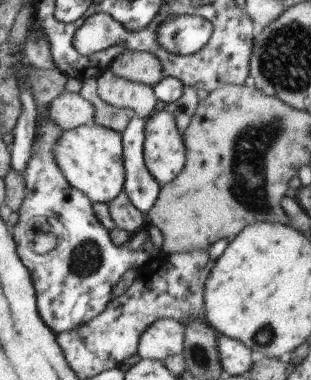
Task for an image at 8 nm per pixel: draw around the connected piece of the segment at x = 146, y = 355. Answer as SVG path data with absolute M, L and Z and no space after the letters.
M170 318L159 319L153 321L139 337L138 345L136 346L136 354L141 359L155 359L162 361L169 358L171 355L179 355L182 348L185 346L185 325Z

